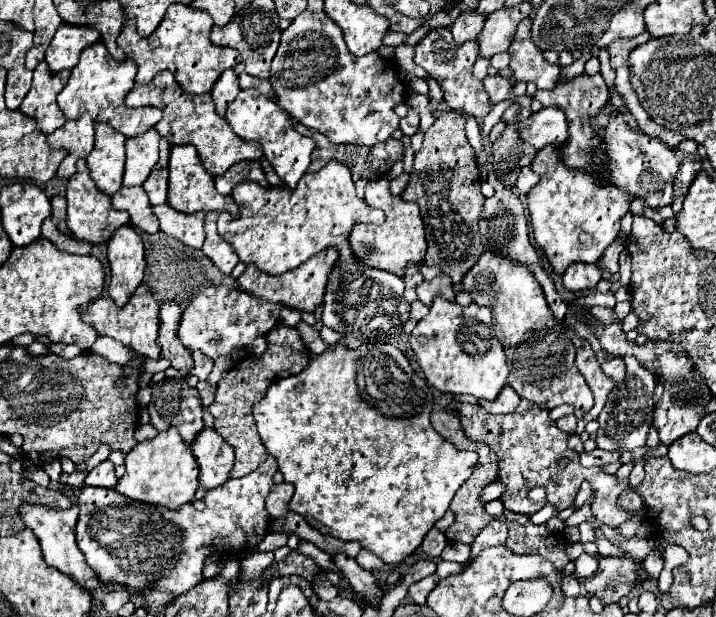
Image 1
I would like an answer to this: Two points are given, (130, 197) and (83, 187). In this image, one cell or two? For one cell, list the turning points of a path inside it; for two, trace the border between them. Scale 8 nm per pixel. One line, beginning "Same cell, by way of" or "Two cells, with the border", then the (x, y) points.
Two cells, with the border (111, 197), (112, 205), (113, 208), (115, 208), (115, 210), (125, 211), (129, 213), (129, 224)

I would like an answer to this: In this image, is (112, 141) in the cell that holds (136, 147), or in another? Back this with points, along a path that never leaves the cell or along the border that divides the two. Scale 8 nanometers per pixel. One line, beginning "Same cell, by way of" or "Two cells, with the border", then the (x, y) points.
Two cells, with the border (122, 186), (122, 179), (124, 176), (124, 167), (126, 162), (126, 139)

